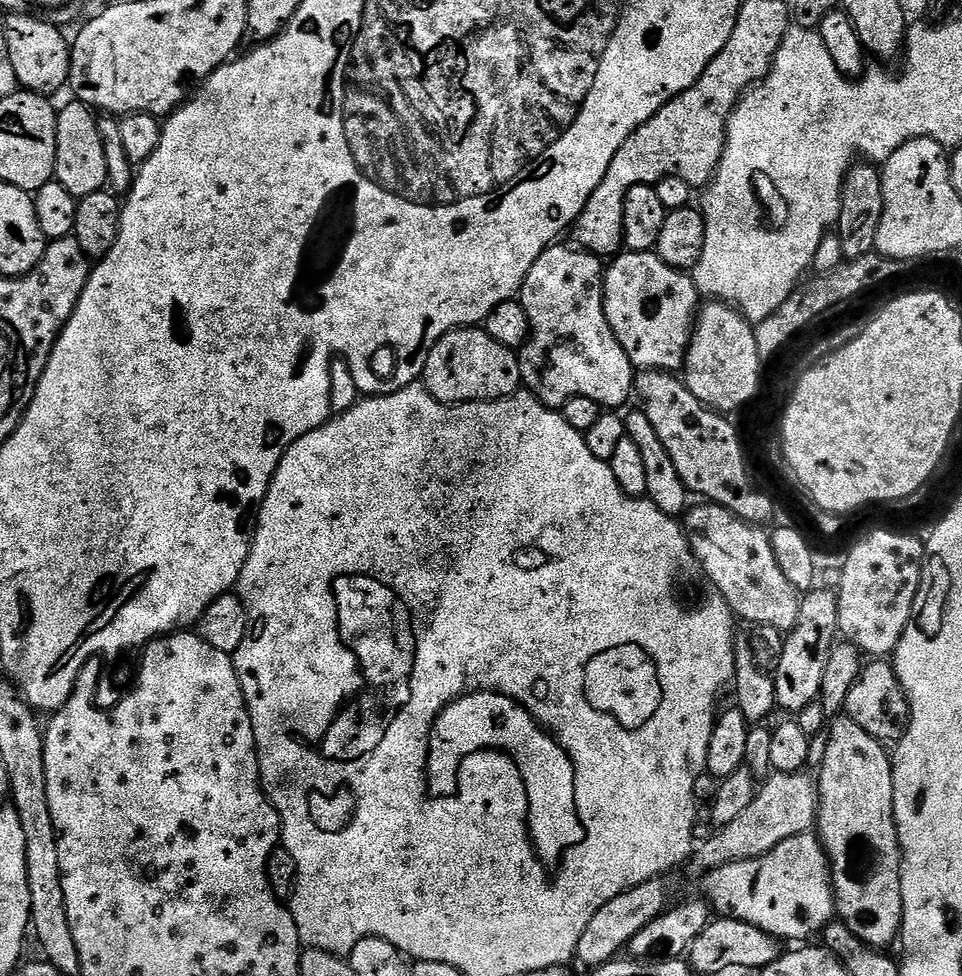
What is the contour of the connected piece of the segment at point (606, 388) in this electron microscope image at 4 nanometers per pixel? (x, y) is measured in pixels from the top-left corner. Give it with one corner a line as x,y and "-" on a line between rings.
556,242
545,248
538,258
538,262
534,262
534,266
530,266
530,270
524,279
524,285
521,286
518,293
519,302
526,310
526,318
528,319
528,340
518,349
520,382
531,396
538,398
547,408
553,410
563,409
564,404
570,402
570,398
591,398
593,402
600,404
601,409
620,410
623,409
622,406
628,399
633,399
636,372
632,367
630,358
626,354
626,350
622,350
622,342
618,342
618,338
614,338
614,330
610,330
610,322
606,318
606,310
604,309
604,274
606,264
601,257
594,255
592,252
585,252
579,246
571,247
567,248
564,242

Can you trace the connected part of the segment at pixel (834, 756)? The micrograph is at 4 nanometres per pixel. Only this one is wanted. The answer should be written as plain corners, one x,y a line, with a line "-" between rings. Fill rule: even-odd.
847,718
837,719
837,724
827,733
828,745
824,748
824,761
820,764
820,776
818,775
818,791
820,793
820,808
816,811
815,831
820,837
820,844
828,855
828,867
832,869
832,894
836,898
836,916
839,923
846,925
862,942
866,942
871,948
881,950
891,949
891,944
897,943
900,935
900,924
904,921
904,903
902,902
902,882
900,881
900,839
896,833
896,819
894,818
894,782
892,781
892,761
890,752
881,741
870,738
862,726
858,726
853,720

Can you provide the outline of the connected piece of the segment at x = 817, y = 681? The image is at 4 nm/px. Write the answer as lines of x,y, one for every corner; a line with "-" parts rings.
817,586
801,595
798,622
784,636
784,649
772,676
776,687
776,706
784,714
798,714
819,701
826,666
838,640
838,602
835,589

